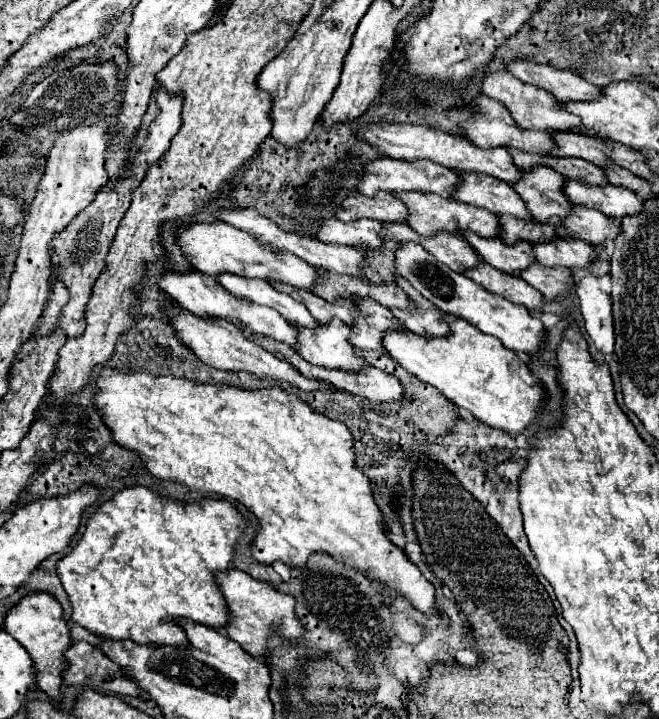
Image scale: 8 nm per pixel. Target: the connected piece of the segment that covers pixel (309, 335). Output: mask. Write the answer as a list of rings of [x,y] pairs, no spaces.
[[[333,318],[331,324],[319,326],[315,330],[297,328],[297,332],[299,344],[295,350],[311,364],[347,372],[359,372],[371,366],[357,354],[357,348],[351,344],[351,326],[339,318]]]

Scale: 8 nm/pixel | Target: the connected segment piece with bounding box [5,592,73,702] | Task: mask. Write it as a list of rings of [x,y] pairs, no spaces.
[[[45,592],[25,596],[21,600],[21,604],[15,604],[15,608],[11,608],[11,612],[7,612],[5,630],[27,648],[27,652],[35,664],[35,670],[37,670],[39,688],[45,694],[49,694],[49,698],[53,698],[55,702],[61,702],[61,698],[63,698],[63,690],[61,690],[63,652],[73,642],[69,636],[69,628],[63,620],[63,610],[61,610],[59,602],[51,594],[45,594]]]

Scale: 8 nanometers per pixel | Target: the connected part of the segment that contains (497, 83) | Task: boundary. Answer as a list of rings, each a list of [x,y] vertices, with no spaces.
[[[497,72],[497,74],[489,74],[483,84],[481,90],[485,96],[499,100],[513,116],[513,120],[527,130],[535,130],[535,132],[547,132],[547,134],[559,134],[559,132],[573,132],[573,130],[581,130],[581,120],[575,114],[569,114],[567,110],[561,108],[559,100],[555,100],[555,96],[551,96],[549,92],[543,92],[541,88],[535,88],[531,84],[521,82],[519,78],[511,76],[509,72]]]

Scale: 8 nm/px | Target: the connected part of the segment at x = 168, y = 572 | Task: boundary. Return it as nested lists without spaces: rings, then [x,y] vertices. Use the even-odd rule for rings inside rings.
[[[133,486],[133,488],[123,488],[119,494],[115,494],[109,502],[103,502],[97,512],[87,520],[87,528],[83,538],[79,540],[79,544],[57,562],[57,574],[63,582],[65,592],[69,594],[69,600],[73,604],[73,620],[83,626],[85,630],[93,632],[95,636],[103,636],[103,638],[111,638],[111,640],[133,640],[137,644],[153,644],[153,646],[187,646],[187,636],[183,632],[183,628],[175,622],[177,618],[187,618],[211,628],[225,628],[229,622],[229,608],[225,602],[225,596],[221,594],[217,582],[215,582],[215,574],[217,572],[225,572],[229,568],[233,568],[233,556],[235,556],[235,548],[237,548],[237,540],[239,540],[239,530],[247,530],[249,528],[249,520],[227,500],[203,500],[201,504],[181,504],[181,502],[173,502],[173,500],[163,500],[159,498],[153,490],[145,488],[145,486]]]

